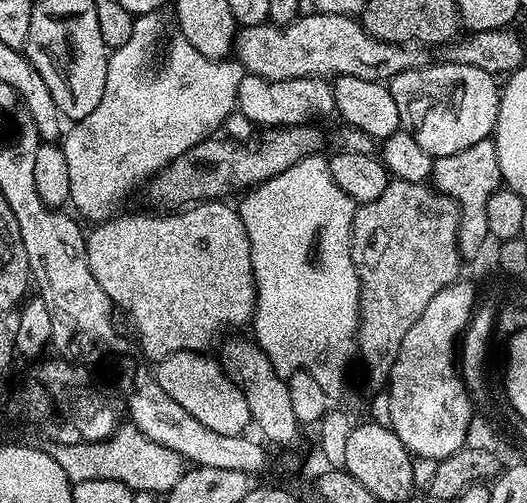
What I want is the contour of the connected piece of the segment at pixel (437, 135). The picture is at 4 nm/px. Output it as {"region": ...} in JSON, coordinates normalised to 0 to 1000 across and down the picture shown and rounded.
{"region":[[[846,125],[791,133],[780,141],[755,145],[734,167],[748,193],[748,209],[755,209],[759,250],[774,260],[822,312],[877,304],[877,296],[892,296],[892,288],[907,288],[907,280],[928,274],[941,258],[945,225],[949,223],[949,183],[943,151],[922,145],[922,137],[907,137],[899,129]]]}

